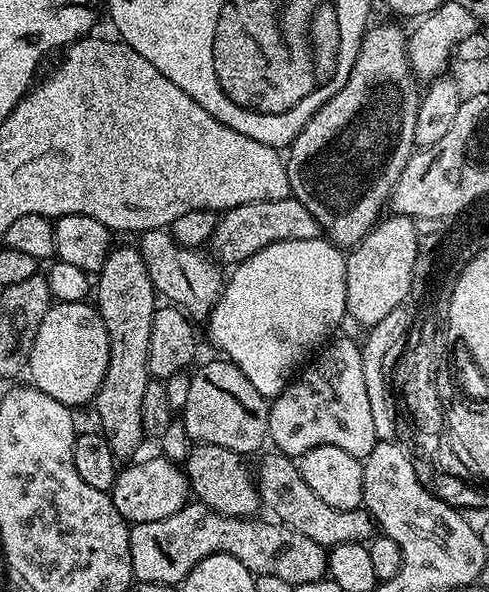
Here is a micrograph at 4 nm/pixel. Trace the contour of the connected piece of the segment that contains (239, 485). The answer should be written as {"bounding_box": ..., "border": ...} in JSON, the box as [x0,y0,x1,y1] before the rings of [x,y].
{"bounding_box":[184,444,260,518],"border":[[[220,444],[191,445],[184,463],[186,478],[190,481],[190,493],[197,501],[208,508],[233,518],[249,518],[260,510],[260,499],[255,475],[245,466],[243,455],[232,452],[228,448],[220,448]]]}

